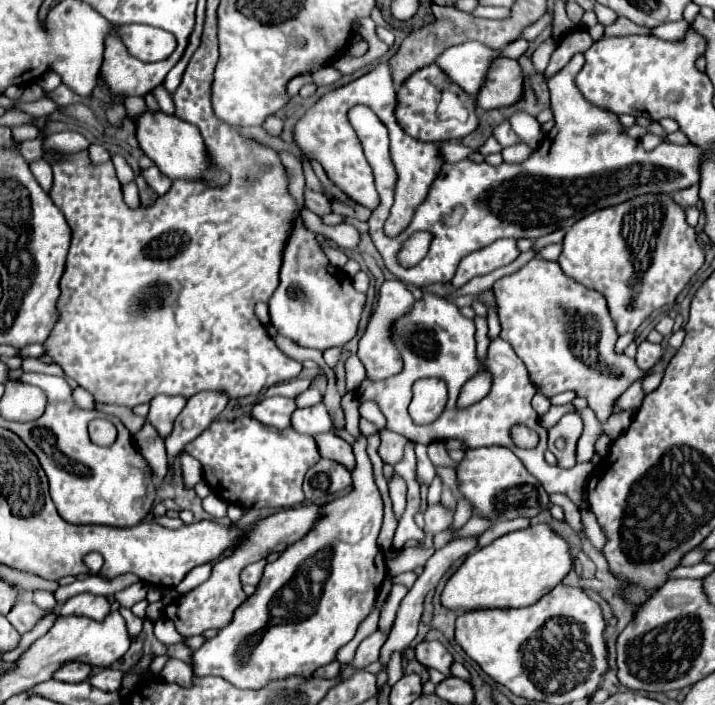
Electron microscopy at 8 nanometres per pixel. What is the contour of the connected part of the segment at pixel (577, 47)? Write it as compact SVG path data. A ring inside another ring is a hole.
M578 29L578 31L574 31L572 35L564 37L564 39L560 41L558 49L556 49L556 51L552 53L552 57L550 57L550 63L548 63L548 69L546 69L546 79L548 79L548 75L560 71L560 69L572 59L574 53L584 53L586 49L590 49L592 43L594 43L594 41L592 41L592 37L588 35L586 29Z

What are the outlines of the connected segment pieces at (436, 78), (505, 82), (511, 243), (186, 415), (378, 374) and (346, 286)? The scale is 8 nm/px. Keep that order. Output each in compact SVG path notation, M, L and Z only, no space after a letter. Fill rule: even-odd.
M428 65L420 71L416 71L410 79L406 79L406 83L398 89L398 107L396 107L396 119L402 125L402 129L412 135L418 141L450 141L450 139L462 139L468 133L472 133L478 127L478 117L474 113L474 101L470 97L466 97L468 109L470 109L470 117L468 121L460 123L456 119L448 119L442 121L436 113L438 109L438 101L440 101L440 93L444 91L444 87L456 87L454 81L438 67L438 65Z
M498 59L490 69L490 75L478 93L476 105L480 109L502 109L512 107L522 99L524 93L524 75L522 67L514 59Z
M498 239L490 247L484 247L482 251L474 251L468 257L464 257L450 283L454 287L464 285L476 275L486 275L498 267L512 263L518 255L520 255L520 251L518 251L514 239Z
M202 391L188 399L188 405L176 417L174 429L166 439L166 451L170 463L184 449L186 443L196 439L224 411L228 401L230 397L226 393L222 395L222 391Z
M384 281L382 283L378 307L376 307L376 311L366 327L366 333L360 339L360 347L358 347L358 357L364 363L366 377L370 381L382 381L382 379L388 379L390 375L398 375L402 371L402 357L400 357L396 345L392 343L392 325L400 317L404 317L414 307L414 303L416 303L414 295L406 289L406 285L402 281Z
M298 219L298 227L290 237L284 251L284 263L280 271L280 285L268 301L272 325L280 335L292 339L300 347L312 347L326 351L330 347L346 345L358 331L360 315L366 305L366 295L358 293L346 271L332 267L316 235L304 229Z

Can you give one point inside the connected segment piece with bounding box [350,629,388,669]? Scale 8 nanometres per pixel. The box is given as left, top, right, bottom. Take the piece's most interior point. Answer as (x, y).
(367, 653)

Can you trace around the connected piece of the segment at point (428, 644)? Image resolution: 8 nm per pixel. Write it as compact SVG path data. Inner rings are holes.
M420 641L416 645L416 659L424 667L438 669L444 675L450 675L452 655L446 651L446 647L440 641Z

